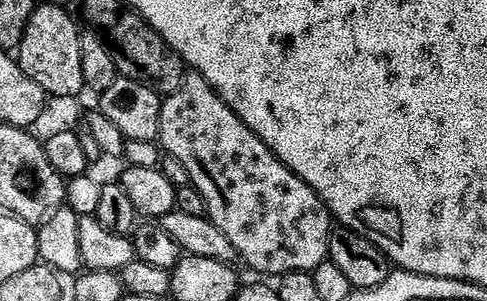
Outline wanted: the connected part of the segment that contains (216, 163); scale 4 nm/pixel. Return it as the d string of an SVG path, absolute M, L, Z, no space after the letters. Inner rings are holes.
M197 73L187 74L186 80L180 85L180 89L176 93L163 98L158 139L160 140L161 150L172 160L179 162L185 169L189 186L195 187L200 193L210 222L216 225L216 229L220 229L220 233L224 233L224 237L228 237L228 241L232 241L232 245L238 250L238 259L241 262L246 262L252 270L259 271L262 274L259 276L270 277L266 275L275 275L275 277L281 277L291 275L297 271L312 273L321 263L327 262L330 254L332 216L330 210L326 207L326 202L296 173L288 170L268 149L268 145L264 145L264 141L260 141L260 137L256 137L256 133L252 133L252 129L248 129L248 125L244 125L244 121L240 121L240 117L236 117L233 109L211 89L203 75Z

